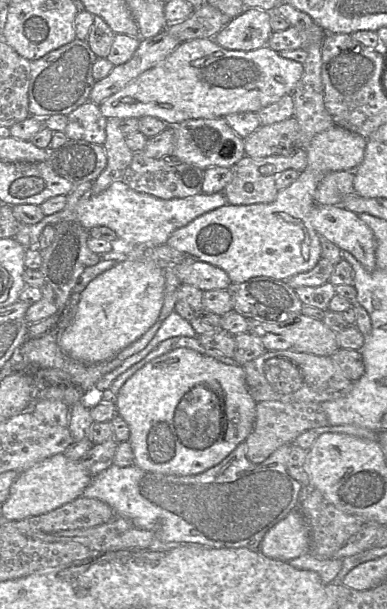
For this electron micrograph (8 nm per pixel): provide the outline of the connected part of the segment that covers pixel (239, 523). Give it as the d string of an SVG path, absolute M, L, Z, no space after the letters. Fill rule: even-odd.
M245 440L220 463L195 475L163 474L145 471L135 465L120 467L112 464L92 477L82 496L106 502L116 517L127 518L136 527L153 531L159 542L260 550L267 531L299 507L298 495L303 484L288 473L286 463L289 451L290 445L282 445L263 462L254 463L247 457Z

